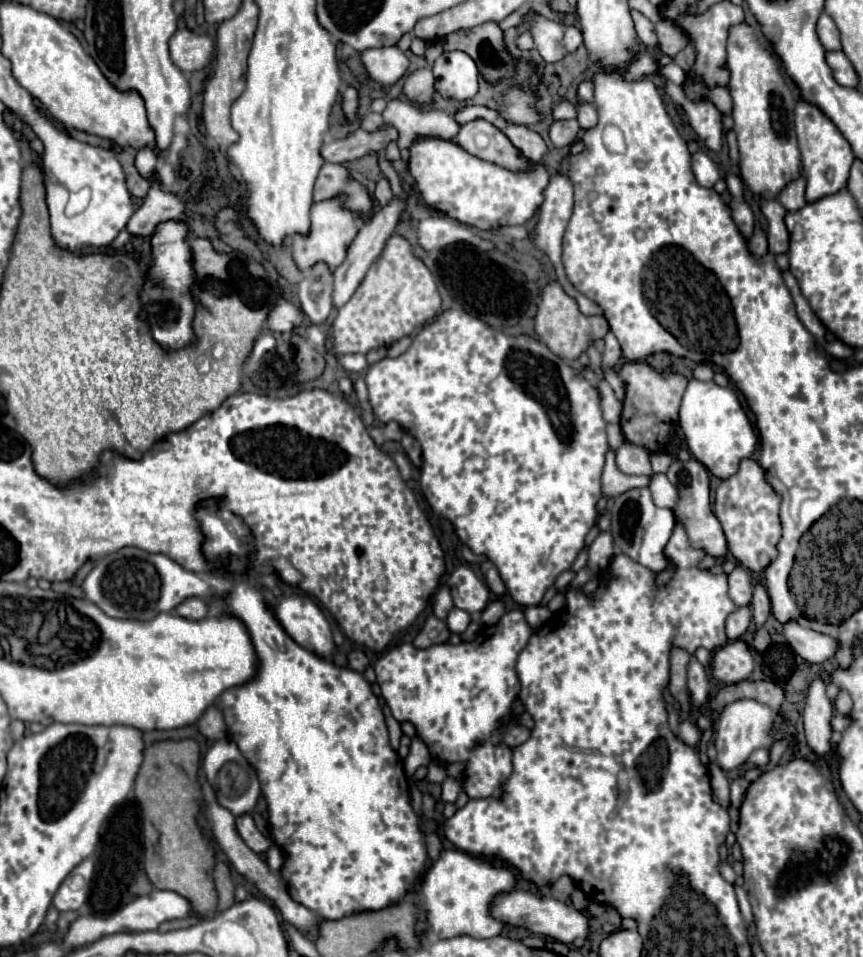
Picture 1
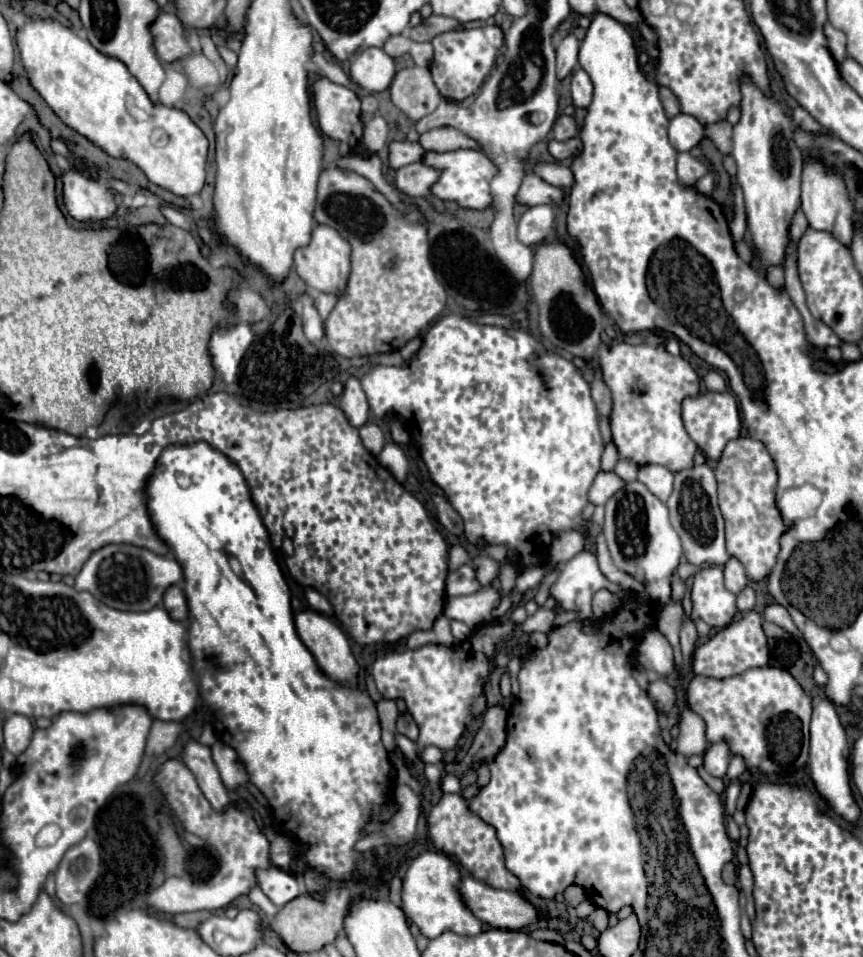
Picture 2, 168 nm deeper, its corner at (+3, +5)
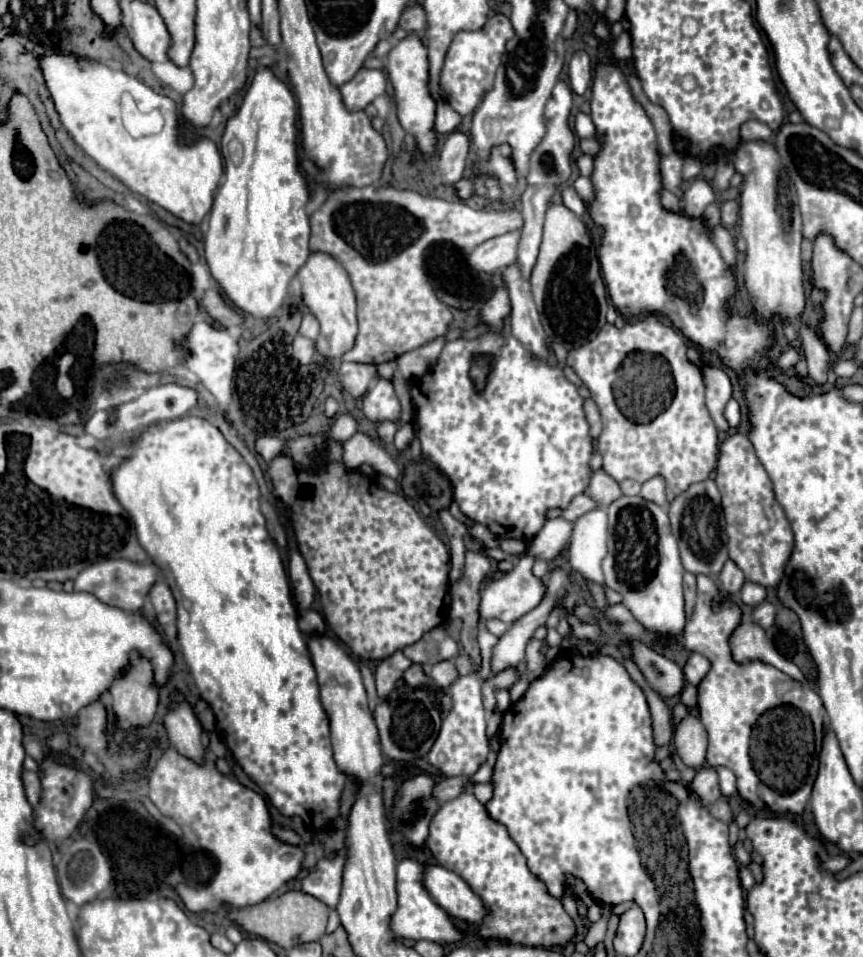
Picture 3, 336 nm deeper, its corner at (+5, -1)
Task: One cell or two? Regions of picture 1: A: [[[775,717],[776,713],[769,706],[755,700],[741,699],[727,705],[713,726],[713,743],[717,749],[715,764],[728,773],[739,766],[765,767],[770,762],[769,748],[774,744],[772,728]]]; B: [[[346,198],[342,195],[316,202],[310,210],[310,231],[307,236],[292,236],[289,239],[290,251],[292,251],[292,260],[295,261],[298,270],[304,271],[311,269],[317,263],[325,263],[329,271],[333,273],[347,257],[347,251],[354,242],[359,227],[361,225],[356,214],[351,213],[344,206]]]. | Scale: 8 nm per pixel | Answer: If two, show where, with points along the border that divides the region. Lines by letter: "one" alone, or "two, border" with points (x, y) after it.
A: two, border (768, 749), (766, 747), (756, 749), (745, 760), (745, 765)
B: one

